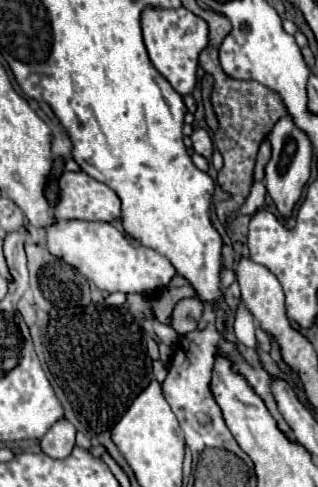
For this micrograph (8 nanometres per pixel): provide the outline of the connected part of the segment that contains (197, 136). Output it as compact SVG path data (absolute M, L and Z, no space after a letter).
M197 129L193 135L191 135L191 141L193 141L193 149L195 153L203 155L205 159L211 159L211 153L213 153L213 141L209 137L209 133L205 129Z

